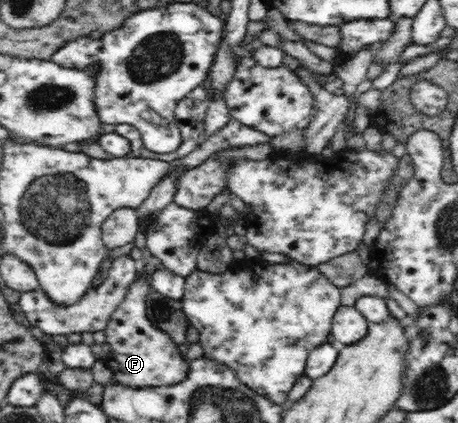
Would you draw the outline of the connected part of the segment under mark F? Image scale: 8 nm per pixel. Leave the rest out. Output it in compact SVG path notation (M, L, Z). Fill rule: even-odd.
M137 274L129 286L125 299L116 307L104 329L106 340L102 344L103 362L112 370L113 382L128 387L166 387L186 380L188 360L168 333L150 323L146 317L145 300L152 291L150 278Z

